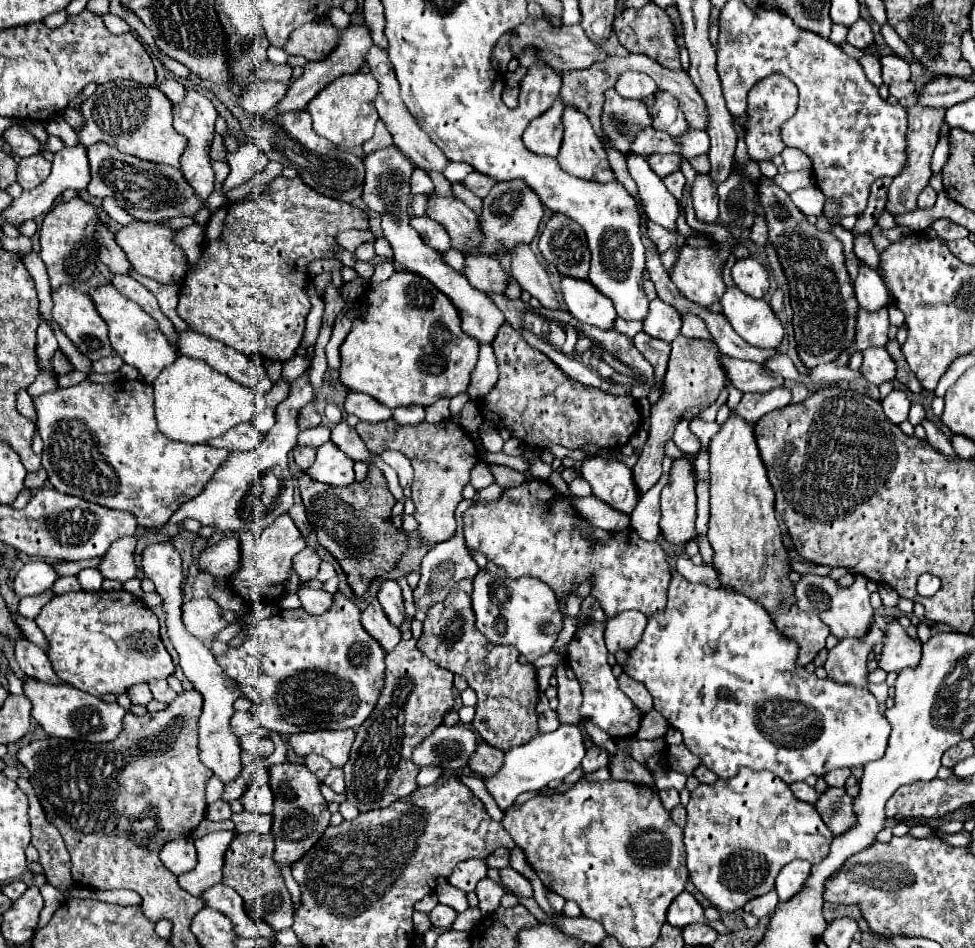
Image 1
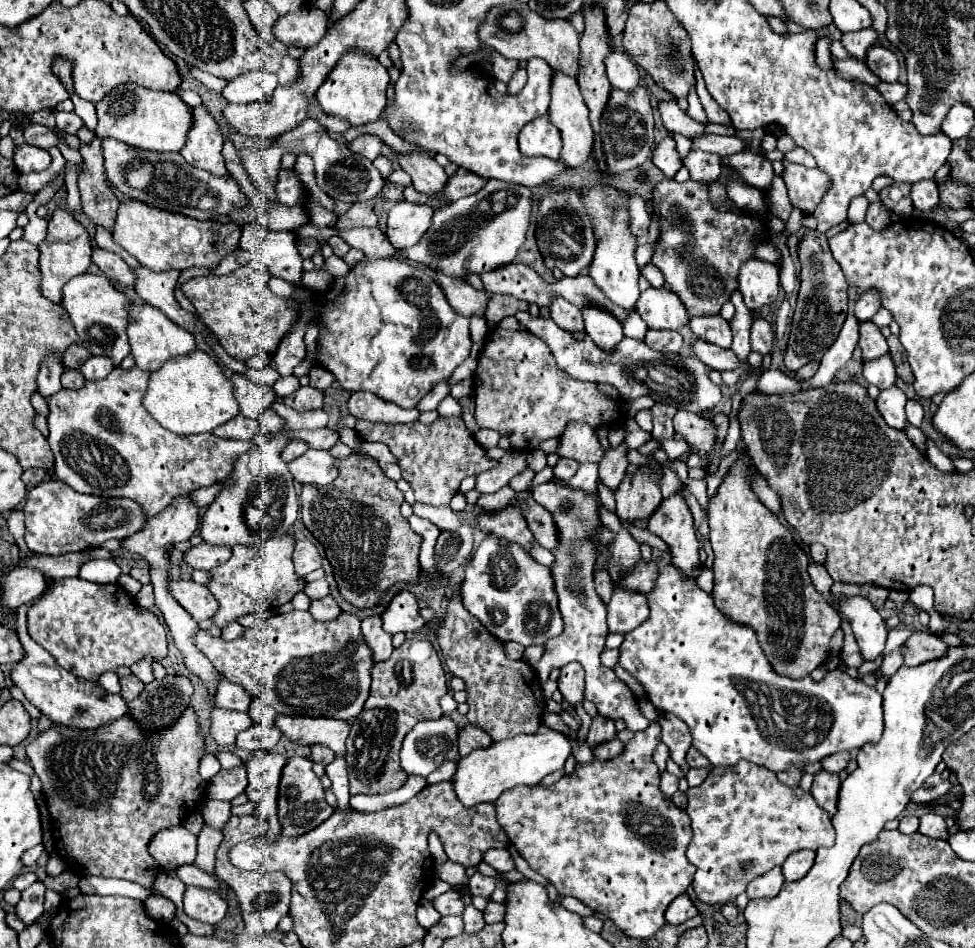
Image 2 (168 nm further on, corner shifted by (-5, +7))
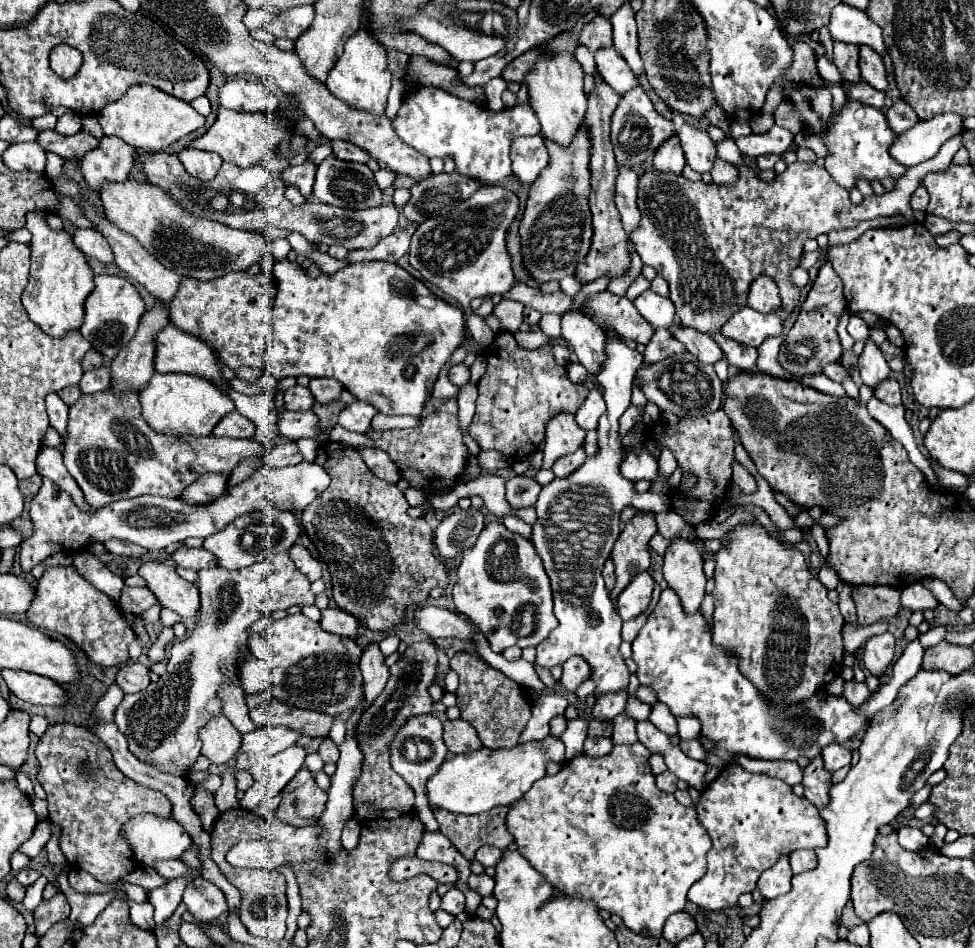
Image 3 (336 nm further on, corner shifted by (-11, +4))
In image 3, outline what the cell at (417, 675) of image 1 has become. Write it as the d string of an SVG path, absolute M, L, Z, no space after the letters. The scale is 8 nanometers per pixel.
M431 641L413 643L407 647L405 655L389 667L389 681L383 689L383 693L375 699L375 705L363 713L363 721L359 721L359 747L363 749L363 769L361 777L355 783L353 789L353 803L357 817L365 817L367 813L383 813L389 809L399 809L403 815L413 813L415 793L413 789L395 773L391 771L391 765L387 761L387 743L391 743L391 737L395 735L395 729L407 721L407 717L425 715L431 713L431 695L427 693L427 687L435 681L435 667L437 667L437 649Z

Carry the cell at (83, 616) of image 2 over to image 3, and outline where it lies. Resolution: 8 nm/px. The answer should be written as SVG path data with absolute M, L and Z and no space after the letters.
M73 565L47 567L35 591L35 599L27 609L27 617L35 627L51 629L53 633L69 637L87 653L87 657L95 665L113 667L129 661L127 647L135 639L135 635L131 627L125 623L121 609L115 603L111 603L111 599L105 593L101 593L95 585L81 577Z

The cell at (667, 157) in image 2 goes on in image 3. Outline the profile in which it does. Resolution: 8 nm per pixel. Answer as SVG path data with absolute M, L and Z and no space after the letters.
M673 135L671 139L667 139L655 153L653 159L655 169L659 171L671 171L671 173L681 173L685 167L685 155L683 149L679 145L679 137Z

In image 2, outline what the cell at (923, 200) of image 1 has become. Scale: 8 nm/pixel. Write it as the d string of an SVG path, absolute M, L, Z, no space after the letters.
M921 180L921 182L915 182L913 188L911 188L911 200L913 200L913 206L917 210L931 210L939 204L939 190L937 190L937 182L935 180Z

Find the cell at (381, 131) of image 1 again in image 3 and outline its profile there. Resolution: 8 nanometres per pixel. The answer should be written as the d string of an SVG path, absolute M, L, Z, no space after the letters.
M333 141L333 155L341 161L353 161L353 163L367 163L369 155L363 153L357 145L351 145L349 141Z

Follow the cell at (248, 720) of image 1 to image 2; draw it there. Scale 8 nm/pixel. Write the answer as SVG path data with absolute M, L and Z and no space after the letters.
M213 708L211 718L211 738L219 746L233 746L235 738L241 730L247 730L253 724L249 712L231 712L223 708Z

